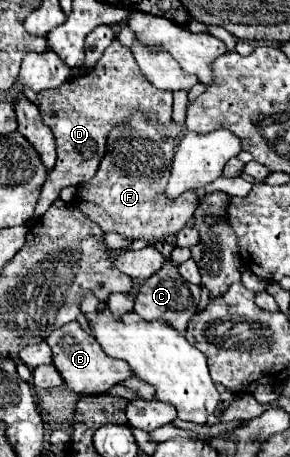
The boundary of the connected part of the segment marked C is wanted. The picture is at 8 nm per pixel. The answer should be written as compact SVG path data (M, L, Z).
M167 261L161 271L157 271L155 275L151 275L149 279L143 281L137 297L135 297L135 307L133 311L145 319L145 321L155 321L155 319L161 319L165 321L167 325L171 325L173 329L177 331L185 331L189 319L195 315L197 311L197 305L199 305L199 295L201 295L201 287L199 285L193 285L193 283L185 283L185 279L181 279L177 267Z

